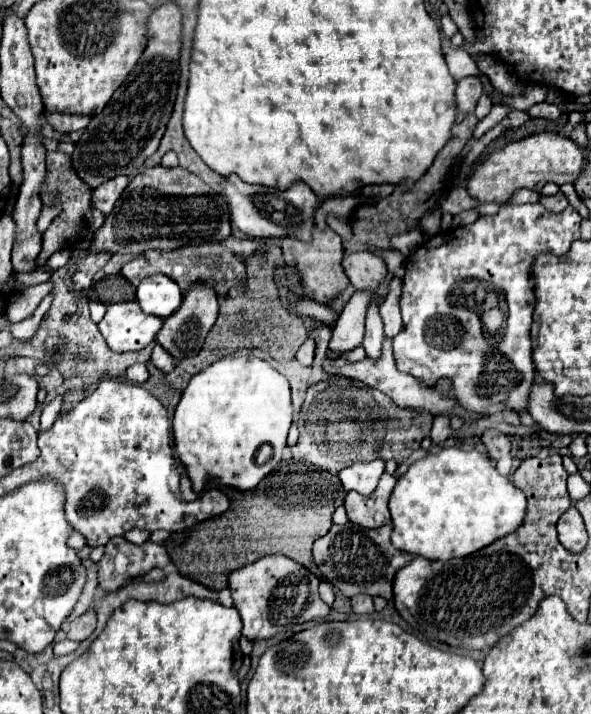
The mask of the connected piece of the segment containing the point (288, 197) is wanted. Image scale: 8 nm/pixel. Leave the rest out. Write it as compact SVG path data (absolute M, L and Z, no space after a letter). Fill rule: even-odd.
M230 174L222 178L220 186L228 200L232 226L244 232L248 238L276 238L276 236L290 236L300 240L310 238L310 230L314 226L312 190L302 180L294 182L286 190L280 190L270 186L248 184L248 182L242 182L236 174Z

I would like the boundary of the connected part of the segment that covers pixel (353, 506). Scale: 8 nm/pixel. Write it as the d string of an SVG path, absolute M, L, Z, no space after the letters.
M384 474L370 496L360 496L358 492L346 494L346 514L348 518L364 528L380 528L390 524L388 512L388 498L396 486L396 478L392 474Z

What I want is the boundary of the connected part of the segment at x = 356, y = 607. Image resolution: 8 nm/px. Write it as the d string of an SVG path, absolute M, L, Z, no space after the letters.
M368 594L352 596L352 610L354 610L354 614L372 614L374 612L374 598Z

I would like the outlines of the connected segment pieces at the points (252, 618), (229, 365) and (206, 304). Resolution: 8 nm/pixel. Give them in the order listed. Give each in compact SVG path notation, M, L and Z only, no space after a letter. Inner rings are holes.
M280 554L264 556L254 564L234 570L228 576L228 588L244 622L242 636L252 642L264 640L276 636L284 626L324 618L330 608L318 596L318 584L320 580L310 570Z
M228 356L198 372L182 392L174 414L174 444L192 480L192 490L200 492L212 476L226 486L252 490L282 460L290 426L288 378L256 356ZM262 444L270 444L274 454L266 464L256 464L256 452Z
M194 282L186 292L184 292L184 298L182 298L182 304L180 308L170 314L168 318L164 318L164 324L162 324L162 330L158 332L158 342L178 360L184 360L184 358L190 358L190 356L196 356L204 344L204 338L208 334L208 330L214 326L216 322L216 316L218 316L218 306L220 306L220 298L216 294L216 290L206 284L206 282Z

